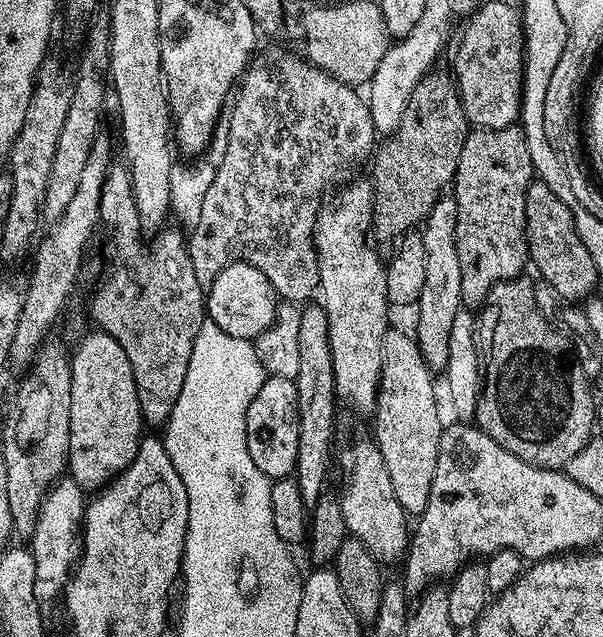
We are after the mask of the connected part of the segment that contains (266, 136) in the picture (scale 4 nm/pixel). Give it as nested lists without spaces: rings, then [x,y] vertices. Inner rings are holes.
[[[270,48],[267,52],[259,51],[251,59],[250,67],[246,69],[240,80],[240,87],[237,89],[238,101],[233,104],[228,112],[230,129],[228,130],[228,148],[225,151],[224,160],[215,167],[215,177],[208,194],[204,195],[204,206],[201,207],[200,220],[194,225],[188,236],[188,247],[192,258],[192,270],[196,270],[196,282],[204,290],[209,290],[216,274],[224,270],[229,264],[251,264],[272,282],[274,292],[283,301],[293,305],[302,306],[307,303],[310,295],[318,292],[318,259],[314,253],[314,227],[318,221],[318,212],[322,209],[324,197],[327,195],[326,187],[329,184],[337,185],[342,172],[349,170],[353,164],[358,164],[362,159],[369,157],[376,148],[376,133],[374,123],[370,117],[370,110],[365,99],[357,96],[355,89],[349,84],[340,82],[335,76],[329,76],[325,70],[311,64],[309,60],[301,55],[293,56],[282,48]]]

